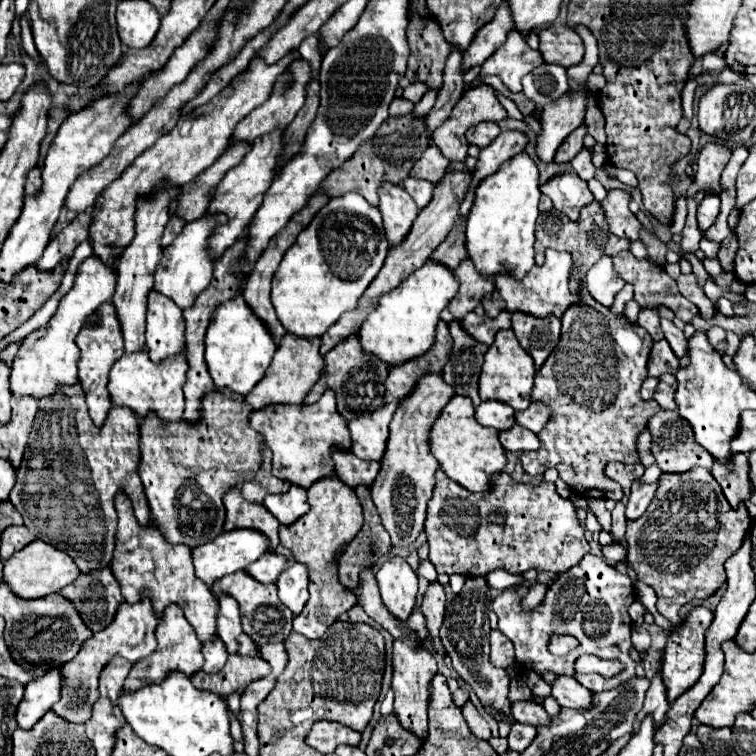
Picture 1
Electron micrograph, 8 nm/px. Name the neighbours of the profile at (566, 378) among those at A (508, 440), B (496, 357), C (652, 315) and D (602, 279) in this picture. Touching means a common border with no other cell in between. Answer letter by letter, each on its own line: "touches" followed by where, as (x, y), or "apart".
A: touches (538, 448)
B: touches (533, 385)
C: touches (647, 332)
D: touches (594, 299)

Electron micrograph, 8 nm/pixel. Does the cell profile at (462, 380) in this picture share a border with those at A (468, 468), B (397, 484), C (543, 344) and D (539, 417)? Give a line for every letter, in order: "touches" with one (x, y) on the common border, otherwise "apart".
A: touches (468, 397)
B: touches (448, 383)
C: apart
D: apart

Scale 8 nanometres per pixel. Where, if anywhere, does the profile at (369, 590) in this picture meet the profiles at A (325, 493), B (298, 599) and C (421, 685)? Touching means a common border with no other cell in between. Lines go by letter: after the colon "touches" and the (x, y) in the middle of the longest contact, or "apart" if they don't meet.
A: touches (356, 596)
B: apart
C: touches (404, 637)

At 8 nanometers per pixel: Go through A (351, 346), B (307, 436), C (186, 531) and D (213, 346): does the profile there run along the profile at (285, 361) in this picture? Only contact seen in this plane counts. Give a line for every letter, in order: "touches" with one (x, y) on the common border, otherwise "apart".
A: touches (312, 386)
B: touches (278, 404)
C: touches (248, 403)
D: touches (264, 372)

